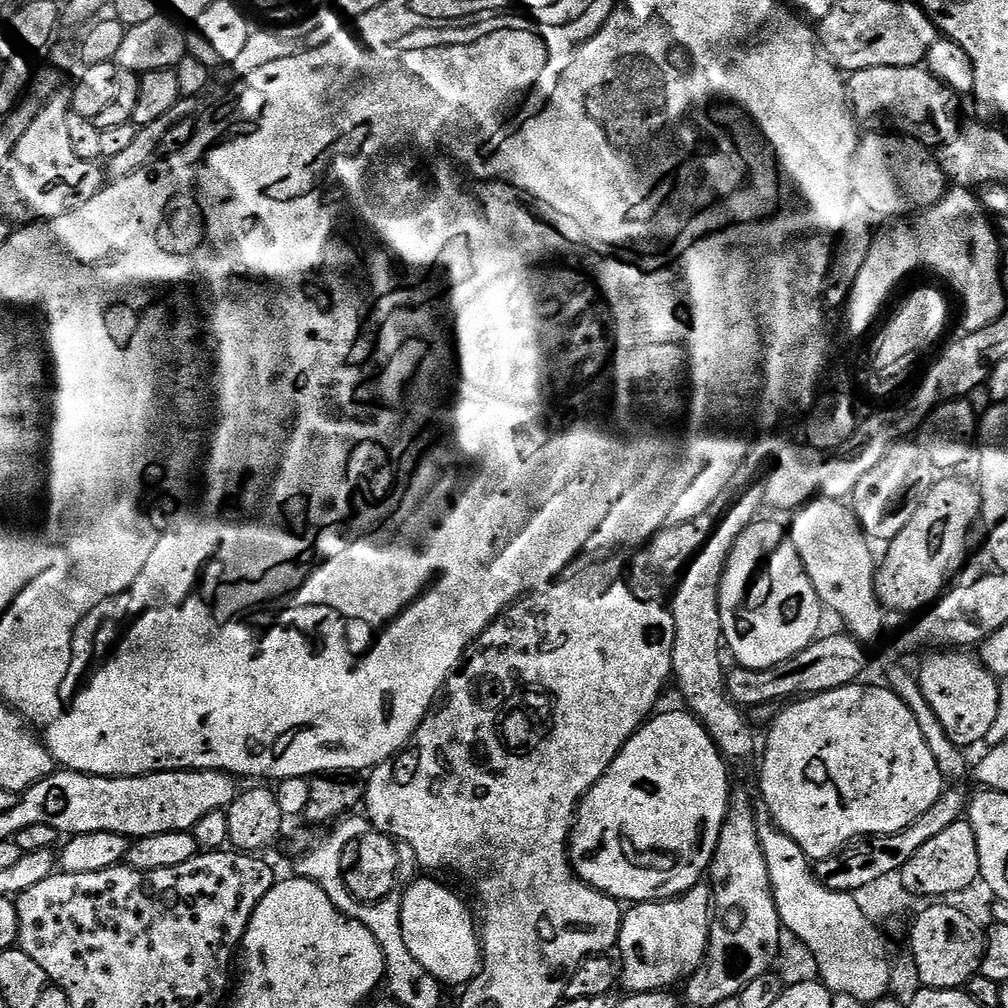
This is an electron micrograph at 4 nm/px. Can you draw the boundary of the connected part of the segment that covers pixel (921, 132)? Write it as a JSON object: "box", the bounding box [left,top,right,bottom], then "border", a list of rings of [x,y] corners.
{"box":[847,66,961,150],"border":[[[874,66],[858,70],[847,77],[848,101],[852,103],[857,121],[869,120],[880,124],[885,120],[889,129],[911,138],[929,150],[939,150],[959,134],[961,97],[950,86],[938,82],[927,67],[899,68],[898,66]]]}

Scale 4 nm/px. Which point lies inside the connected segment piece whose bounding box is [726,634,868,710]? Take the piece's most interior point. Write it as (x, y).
(831, 662)

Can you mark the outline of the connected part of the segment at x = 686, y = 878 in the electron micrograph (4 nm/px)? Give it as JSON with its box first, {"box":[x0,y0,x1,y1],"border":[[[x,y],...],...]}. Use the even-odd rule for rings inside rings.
{"box":[568,710,730,906],"border":[[[681,710],[681,712],[657,711],[655,715],[640,725],[637,732],[626,742],[626,746],[622,746],[618,758],[614,758],[614,762],[610,762],[606,774],[602,774],[602,778],[598,778],[598,782],[594,782],[594,786],[584,795],[579,808],[576,809],[576,822],[572,825],[572,835],[568,845],[568,858],[573,872],[591,888],[596,888],[599,892],[605,892],[607,896],[614,900],[621,902],[633,900],[633,905],[636,906],[654,900],[675,900],[677,896],[682,896],[695,888],[705,879],[706,873],[709,871],[712,855],[718,846],[720,831],[728,813],[730,787],[728,788],[727,766],[729,767],[725,757],[720,755],[720,749],[710,738],[710,734],[705,730],[704,725],[691,712],[687,710]]]}

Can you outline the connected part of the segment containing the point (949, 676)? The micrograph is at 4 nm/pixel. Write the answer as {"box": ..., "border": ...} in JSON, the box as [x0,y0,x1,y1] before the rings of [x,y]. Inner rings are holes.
{"box":[918,650,1001,750],"border":[[[936,650],[925,655],[928,657],[925,658],[920,672],[918,671],[919,684],[926,702],[938,716],[942,729],[961,750],[968,750],[971,744],[976,744],[979,740],[982,742],[988,740],[990,730],[994,726],[994,718],[998,718],[998,706],[1000,705],[1001,681],[990,675],[975,655],[968,655],[972,654],[964,650]]]}

